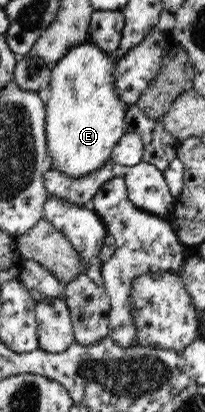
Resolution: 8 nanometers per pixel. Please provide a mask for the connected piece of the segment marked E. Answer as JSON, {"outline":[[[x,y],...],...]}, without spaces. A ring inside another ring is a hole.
{"outline":[[[88,35],[69,45],[67,51],[51,67],[49,90],[45,99],[46,148],[56,167],[69,178],[81,178],[110,161],[111,153],[128,130],[125,121],[127,104],[118,97],[114,86],[115,59],[93,43]]]}

